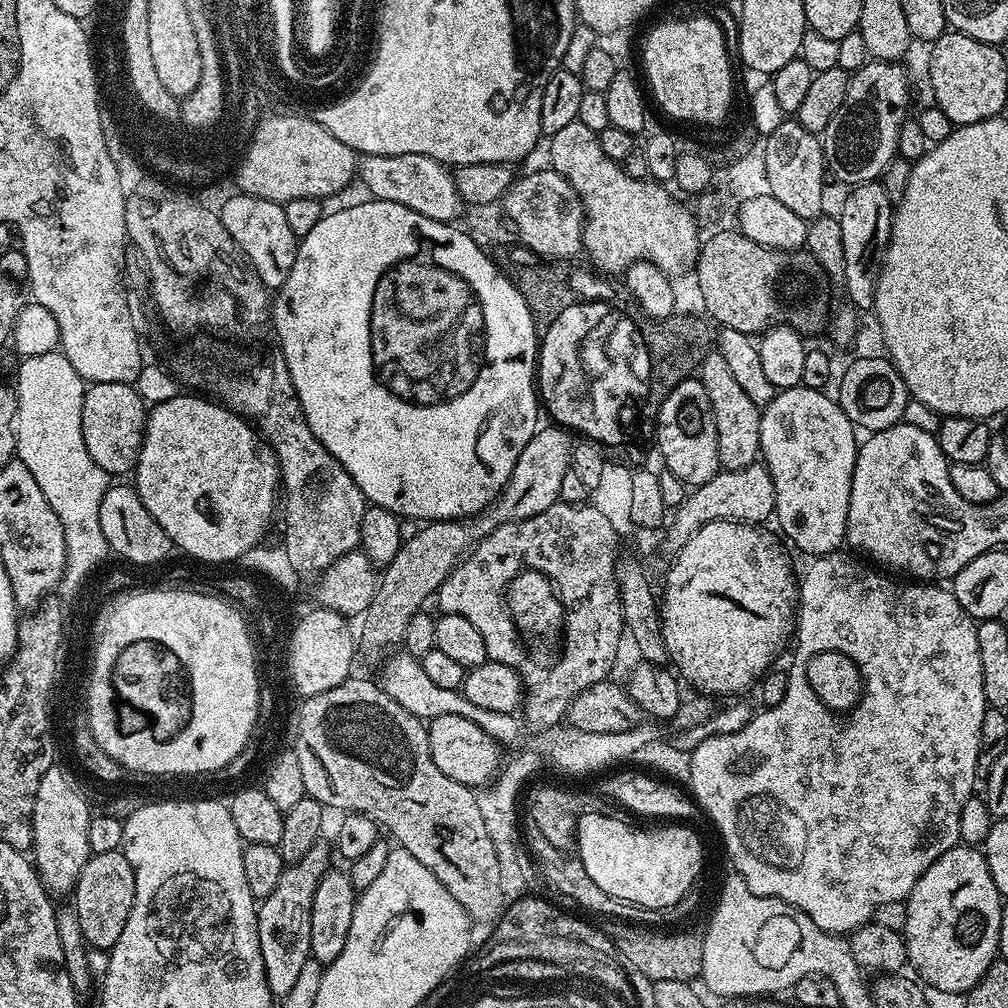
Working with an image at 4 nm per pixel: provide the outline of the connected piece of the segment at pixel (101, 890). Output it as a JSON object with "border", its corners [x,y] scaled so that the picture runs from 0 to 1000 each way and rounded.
{"border":[[[122,844],[88,848],[85,859],[81,859],[81,867],[77,867],[73,882],[73,902],[76,905],[81,931],[88,941],[109,942],[113,935],[117,935],[117,930],[125,919],[125,911],[129,911],[134,886],[133,863],[131,856],[123,850]]]}

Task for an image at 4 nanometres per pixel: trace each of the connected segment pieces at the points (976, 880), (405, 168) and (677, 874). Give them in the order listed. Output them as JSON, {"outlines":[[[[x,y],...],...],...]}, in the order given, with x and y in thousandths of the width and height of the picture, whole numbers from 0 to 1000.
{"outlines":[[[[949,839],[943,841],[938,847],[935,847],[935,851],[928,853],[928,855],[917,864],[915,871],[911,871],[907,883],[901,888],[898,901],[899,917],[895,924],[895,928],[897,931],[897,938],[901,943],[901,956],[903,957],[903,960],[906,960],[904,963],[920,978],[930,979],[937,983],[959,986],[960,983],[962,983],[978,966],[978,962],[984,957],[984,953],[989,951],[990,919],[994,915],[994,890],[990,883],[990,879],[986,879],[986,871],[982,871],[982,859],[978,859],[978,851],[976,850],[975,844],[968,839]]],[[[371,153],[358,154],[355,159],[355,179],[366,187],[375,198],[395,200],[428,218],[451,219],[458,207],[458,199],[448,171],[423,153]]],[[[576,805],[572,813],[572,841],[573,852],[579,860],[579,865],[585,867],[585,871],[589,871],[589,875],[593,875],[597,879],[597,883],[601,883],[609,891],[617,891],[618,893],[626,893],[634,895],[639,901],[660,901],[661,899],[669,899],[677,892],[682,885],[688,884],[690,872],[694,869],[694,860],[698,857],[698,841],[694,838],[694,833],[686,825],[683,819],[643,819],[647,821],[630,821],[627,817],[622,817],[619,813],[614,813],[611,810],[598,810],[595,806]]]]}

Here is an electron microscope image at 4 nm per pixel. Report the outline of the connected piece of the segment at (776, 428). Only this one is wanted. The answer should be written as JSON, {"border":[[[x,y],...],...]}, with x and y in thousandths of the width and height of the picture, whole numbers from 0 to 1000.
{"border":[[[800,384],[780,385],[771,388],[770,394],[756,406],[754,411],[754,452],[759,464],[762,465],[764,474],[768,478],[768,486],[770,487],[770,506],[768,509],[768,516],[774,519],[773,527],[786,535],[785,543],[791,544],[794,548],[799,548],[802,554],[809,554],[811,552],[823,552],[830,547],[832,540],[836,541],[839,536],[839,514],[843,506],[843,486],[845,485],[845,475],[847,474],[847,462],[849,461],[849,449],[851,447],[851,425],[845,421],[843,415],[834,407],[830,398],[820,393],[821,389],[812,386],[804,386]]]}

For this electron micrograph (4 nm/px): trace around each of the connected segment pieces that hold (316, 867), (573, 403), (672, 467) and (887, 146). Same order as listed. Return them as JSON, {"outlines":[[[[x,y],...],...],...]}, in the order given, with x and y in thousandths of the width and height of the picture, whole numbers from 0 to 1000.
{"outlines":[[[[314,835],[300,850],[283,860],[276,879],[272,879],[268,891],[257,894],[254,910],[260,954],[266,971],[266,981],[271,989],[281,990],[292,979],[300,958],[309,949],[308,942],[308,907],[312,899],[312,883],[322,865],[326,864],[325,841],[321,835]]],[[[597,298],[560,302],[557,307],[534,337],[532,375],[539,408],[541,405],[555,424],[568,430],[576,429],[576,434],[589,437],[596,442],[621,441],[631,421],[631,412],[639,397],[641,401],[644,396],[647,376],[647,356],[635,330],[635,321]]],[[[693,375],[677,378],[653,403],[651,413],[651,440],[655,443],[658,463],[668,468],[681,482],[704,478],[715,467],[712,454],[712,431],[706,414],[700,383]]],[[[865,60],[857,63],[851,70],[844,72],[839,97],[835,97],[835,105],[823,117],[823,121],[815,132],[817,144],[817,162],[820,170],[825,171],[840,185],[863,183],[876,176],[879,165],[889,158],[893,126],[897,123],[901,111],[901,75],[897,72],[898,64],[880,60]]]]}

